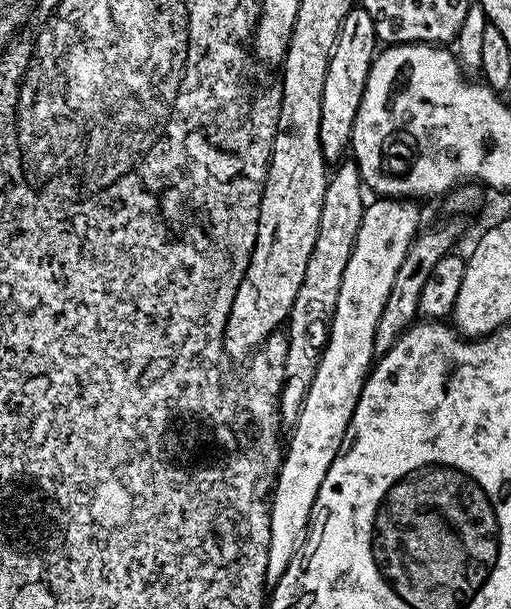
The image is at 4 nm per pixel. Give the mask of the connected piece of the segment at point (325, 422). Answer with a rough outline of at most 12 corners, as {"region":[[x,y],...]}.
{"region":[[418,203],[363,210],[327,344],[269,496],[274,586],[377,354]]}

